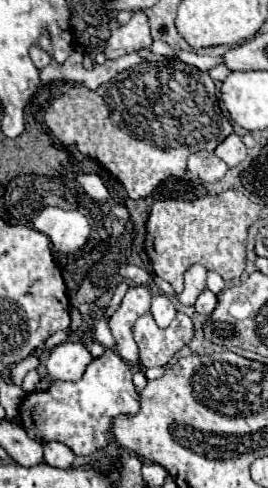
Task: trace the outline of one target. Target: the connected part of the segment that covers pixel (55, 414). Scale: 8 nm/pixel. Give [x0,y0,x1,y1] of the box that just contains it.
[20,348,140,456]

